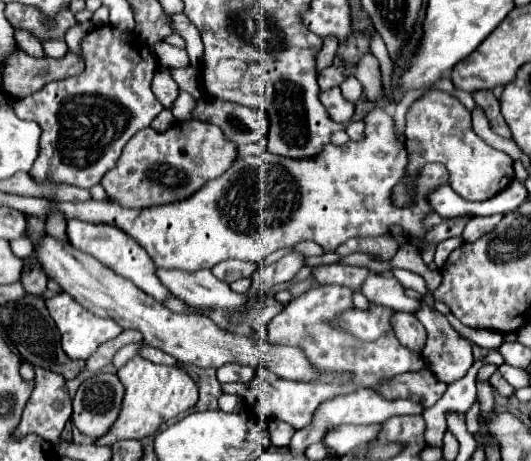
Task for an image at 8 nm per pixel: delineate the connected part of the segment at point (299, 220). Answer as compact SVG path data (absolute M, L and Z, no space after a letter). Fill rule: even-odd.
M374 108L366 116L366 136L362 142L348 142L344 146L326 144L324 152L316 158L308 160L288 160L276 154L262 154L262 156L242 156L238 158L232 168L228 168L220 178L210 180L204 188L200 188L192 198L154 206L144 210L124 208L110 202L62 202L58 208L64 212L66 220L78 218L88 220L94 224L116 224L126 234L130 234L154 260L156 268L178 268L186 272L196 272L204 268L214 268L218 262L238 258L254 264L262 264L266 256L280 248L290 248L302 240L314 240L324 248L324 252L334 252L340 244L356 236L380 236L386 234L392 224L400 224L408 230L408 236L424 236L426 230L422 226L422 218L432 212L430 204L426 202L426 194L436 190L440 184L448 182L448 172L442 164L428 164L420 168L420 174L414 178L414 198L408 206L396 206L392 202L392 190L406 178L406 150L396 140L394 134L394 120L382 108Z

